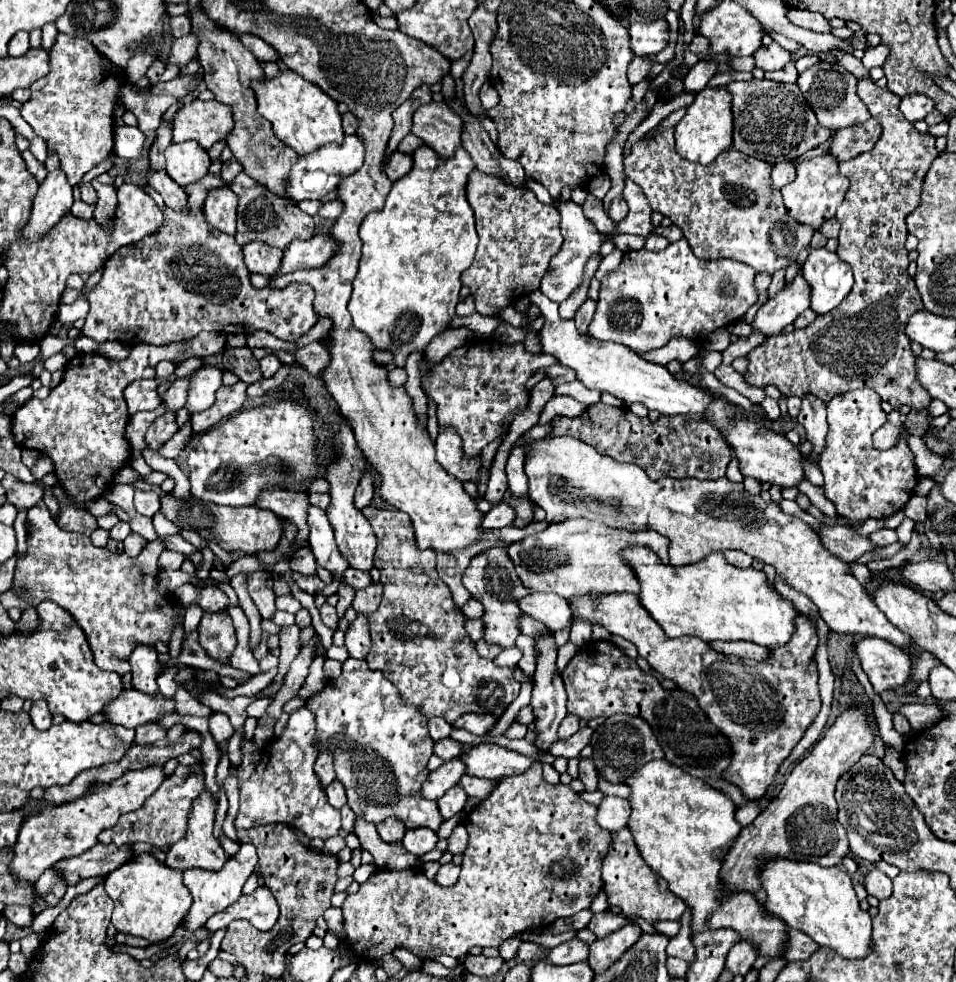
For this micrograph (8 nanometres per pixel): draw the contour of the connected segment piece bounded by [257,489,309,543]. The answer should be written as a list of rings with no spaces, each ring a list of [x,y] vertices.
[[[271,489],[263,491],[263,495],[257,501],[257,507],[275,511],[283,519],[291,519],[297,527],[295,543],[307,541],[307,507],[309,507],[309,495],[303,491],[281,491]]]

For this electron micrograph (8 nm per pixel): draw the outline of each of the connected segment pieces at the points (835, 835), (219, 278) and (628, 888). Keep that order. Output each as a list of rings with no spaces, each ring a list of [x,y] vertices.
[[[847,709],[843,715],[837,717],[835,725],[827,729],[827,733],[823,735],[823,739],[819,739],[815,743],[815,747],[811,749],[809,755],[805,755],[797,765],[795,769],[791,771],[789,779],[785,781],[781,793],[759,813],[759,817],[743,827],[741,835],[737,837],[737,841],[733,843],[731,851],[725,855],[725,861],[723,861],[723,869],[721,869],[721,883],[727,887],[727,889],[735,889],[735,891],[751,891],[755,893],[757,901],[765,903],[767,899],[767,893],[763,891],[763,885],[761,885],[761,869],[767,861],[771,859],[777,859],[777,857],[787,857],[787,859],[795,859],[795,861],[813,861],[813,863],[819,863],[819,865],[825,865],[825,867],[831,867],[831,865],[837,865],[841,861],[841,857],[849,855],[849,841],[847,841],[847,833],[843,829],[843,825],[837,821],[837,803],[835,803],[835,785],[839,781],[839,777],[849,771],[857,761],[859,757],[871,747],[873,743],[873,731],[869,729],[867,721],[865,721],[865,713],[863,709]]]
[[[211,173],[205,175],[199,183],[191,183],[185,187],[189,195],[189,207],[191,213],[175,213],[171,209],[165,209],[165,225],[149,235],[147,239],[141,239],[139,243],[131,243],[127,247],[121,247],[115,251],[107,263],[101,281],[93,289],[64,289],[60,303],[71,304],[77,297],[85,297],[91,305],[83,335],[95,339],[97,343],[103,341],[121,341],[127,345],[133,345],[135,341],[151,343],[151,345],[167,345],[173,341],[191,339],[201,331],[217,331],[217,333],[243,333],[251,335],[253,331],[265,329],[273,333],[277,339],[283,341],[299,341],[319,319],[313,309],[313,287],[303,283],[291,283],[285,289],[255,289],[249,283],[249,271],[243,263],[241,247],[235,243],[235,237],[219,233],[217,229],[209,227],[201,207],[203,199],[209,189],[221,187],[223,181],[213,177]]]
[[[629,827],[613,835],[611,851],[603,859],[603,889],[607,891],[609,905],[617,905],[621,907],[621,911],[619,913],[603,911],[591,917],[587,929],[591,929],[599,939],[607,937],[609,933],[617,931],[627,923],[633,923],[635,917],[643,917],[647,923],[657,923],[661,919],[681,919],[681,915],[687,909],[683,899],[679,899],[677,895],[671,895],[667,881],[663,881],[659,875],[651,871],[651,867],[647,867],[647,863],[643,863],[643,857],[635,847]]]

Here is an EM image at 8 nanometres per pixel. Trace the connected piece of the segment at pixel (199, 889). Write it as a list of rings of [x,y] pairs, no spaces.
[[[241,845],[241,849],[227,859],[227,863],[223,865],[221,871],[199,871],[199,869],[185,871],[183,879],[185,879],[185,885],[189,887],[189,891],[193,895],[193,905],[191,905],[189,913],[185,915],[185,927],[189,931],[195,931],[201,925],[205,925],[205,921],[211,915],[227,909],[231,903],[235,903],[241,897],[241,889],[243,889],[247,877],[255,871],[255,865],[257,865],[255,847],[253,845]]]

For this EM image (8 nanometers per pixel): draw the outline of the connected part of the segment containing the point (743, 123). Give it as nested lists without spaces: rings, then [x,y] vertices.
[[[767,79],[733,81],[727,85],[727,91],[733,97],[733,147],[745,155],[777,165],[779,161],[797,159],[833,135],[833,131],[817,123],[815,113],[795,83],[787,85]]]

